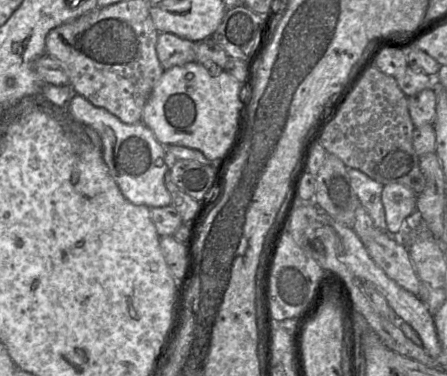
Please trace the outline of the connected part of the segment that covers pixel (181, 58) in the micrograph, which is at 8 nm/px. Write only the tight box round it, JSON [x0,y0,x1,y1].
[156,33,195,71]

